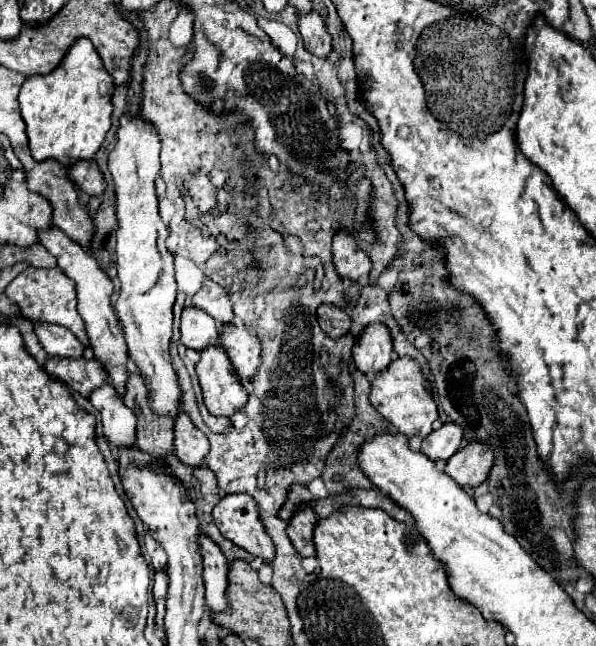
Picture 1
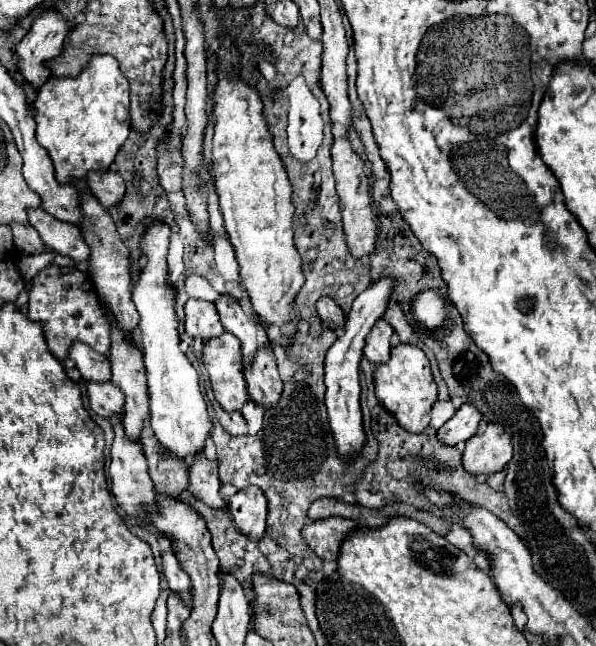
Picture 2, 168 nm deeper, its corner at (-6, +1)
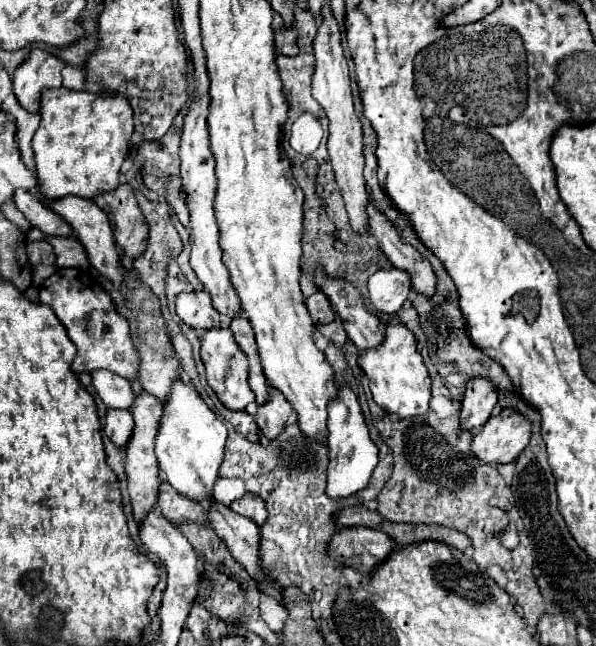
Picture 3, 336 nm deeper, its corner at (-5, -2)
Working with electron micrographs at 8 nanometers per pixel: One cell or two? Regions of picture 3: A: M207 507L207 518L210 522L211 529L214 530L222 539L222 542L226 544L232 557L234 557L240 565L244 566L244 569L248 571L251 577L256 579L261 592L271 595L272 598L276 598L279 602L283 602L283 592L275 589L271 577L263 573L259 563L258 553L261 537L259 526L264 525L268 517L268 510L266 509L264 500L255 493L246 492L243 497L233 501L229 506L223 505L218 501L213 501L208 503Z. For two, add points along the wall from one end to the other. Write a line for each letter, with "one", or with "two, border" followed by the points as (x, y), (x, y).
A: two, border (229, 505), (235, 512), (250, 518), (259, 525)

